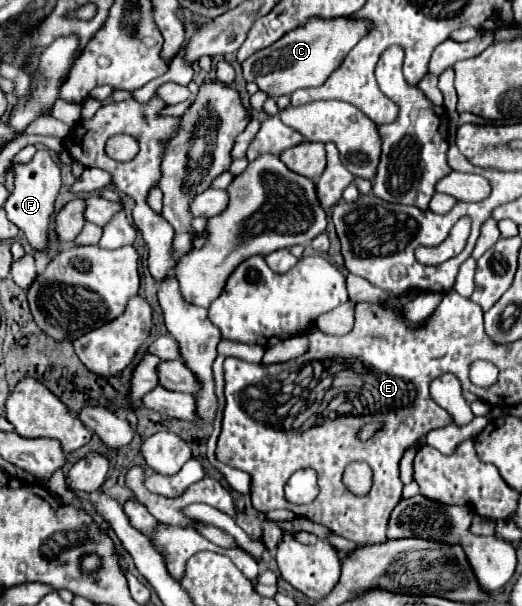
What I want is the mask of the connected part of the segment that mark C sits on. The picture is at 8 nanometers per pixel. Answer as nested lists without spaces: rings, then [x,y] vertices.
[[[347,17],[339,19],[309,19],[307,25],[289,31],[273,43],[271,47],[253,53],[241,63],[245,81],[257,83],[257,87],[271,97],[291,95],[295,89],[319,87],[325,79],[343,63],[345,55],[357,45],[357,41],[367,33],[367,21],[349,21]]]

